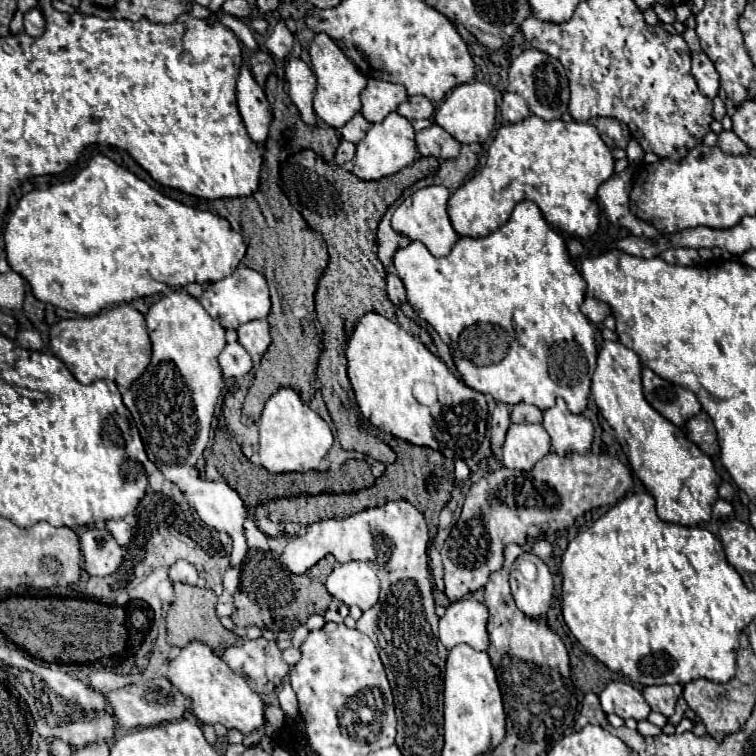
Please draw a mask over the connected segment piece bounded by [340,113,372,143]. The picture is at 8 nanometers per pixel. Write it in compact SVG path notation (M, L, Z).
M356 113L342 129L340 129L340 135L346 139L346 141L350 141L350 143L358 143L364 135L366 135L366 131L372 127L372 123L368 123L364 117L362 117L362 113Z

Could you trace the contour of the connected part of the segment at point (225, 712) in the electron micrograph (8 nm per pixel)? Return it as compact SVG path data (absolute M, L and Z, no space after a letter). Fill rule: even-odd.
M198 641L186 645L178 657L168 661L166 677L190 701L190 713L200 723L222 723L226 729L240 729L242 733L262 729L268 737L272 737L274 729L264 723L266 705L260 695L248 689L248 683L242 677L236 677L236 673L232 673L232 669L228 669L228 665L208 649L208 645Z

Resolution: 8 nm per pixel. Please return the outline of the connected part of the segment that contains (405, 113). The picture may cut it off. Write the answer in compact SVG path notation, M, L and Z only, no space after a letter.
M414 95L414 97L408 97L408 101L404 101L400 107L398 107L398 113L402 117L406 117L408 121L416 121L416 119L430 119L432 113L434 113L434 105L422 97L422 95Z

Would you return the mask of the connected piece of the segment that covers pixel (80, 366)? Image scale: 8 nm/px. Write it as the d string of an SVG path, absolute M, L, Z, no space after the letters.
M118 305L94 317L58 321L50 329L50 349L68 365L70 373L80 383L88 385L96 379L105 379L125 388L129 388L130 383L144 373L152 353L146 319L130 305Z

